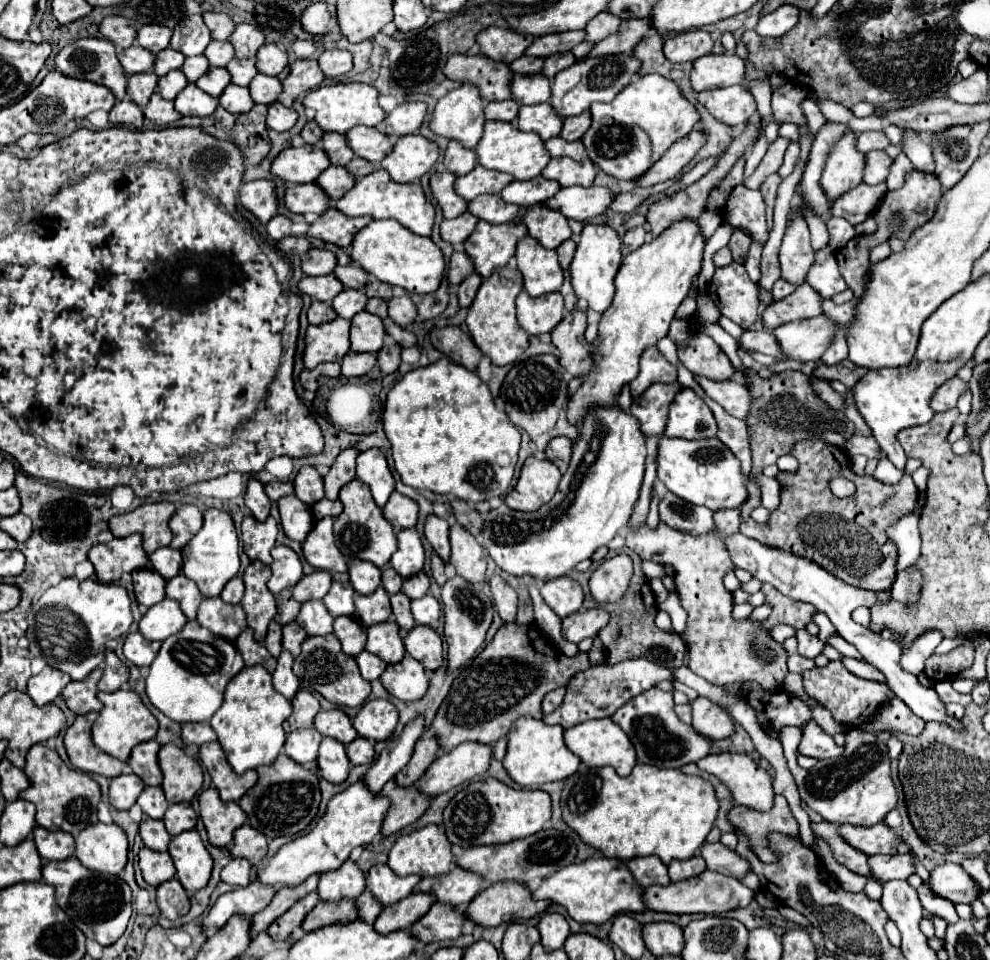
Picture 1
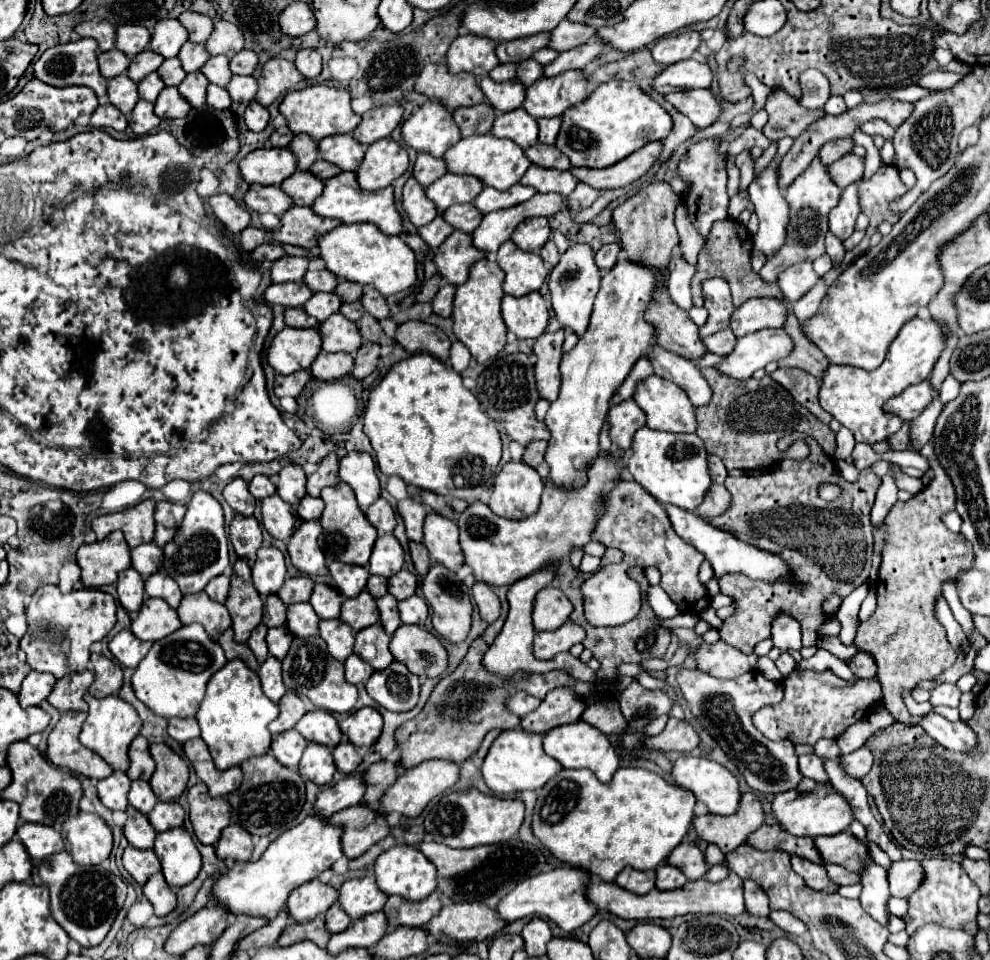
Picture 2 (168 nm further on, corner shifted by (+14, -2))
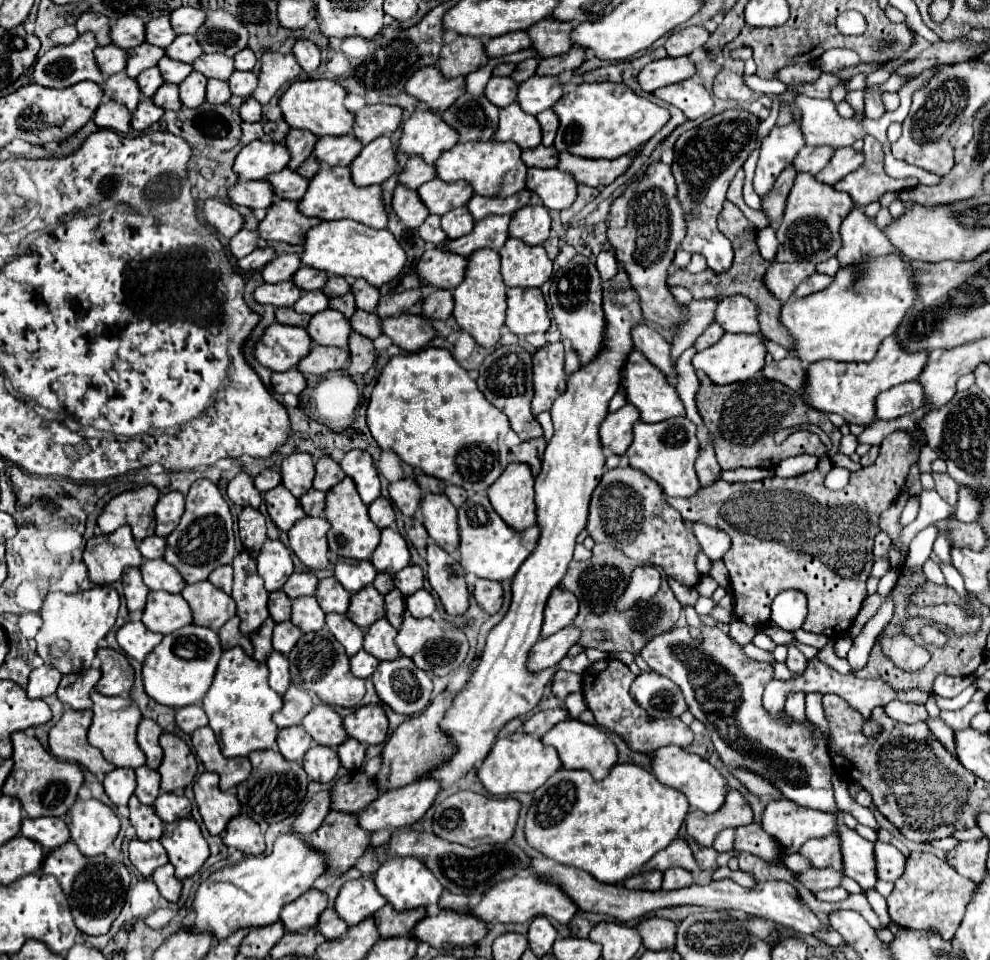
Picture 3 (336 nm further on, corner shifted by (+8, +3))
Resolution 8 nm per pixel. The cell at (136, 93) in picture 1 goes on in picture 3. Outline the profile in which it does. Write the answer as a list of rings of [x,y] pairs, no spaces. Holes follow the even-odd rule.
[[[118,72],[114,76],[110,76],[104,82],[104,94],[116,102],[122,102],[130,112],[136,110],[142,94],[140,88],[136,84],[136,80],[130,80],[124,72]]]

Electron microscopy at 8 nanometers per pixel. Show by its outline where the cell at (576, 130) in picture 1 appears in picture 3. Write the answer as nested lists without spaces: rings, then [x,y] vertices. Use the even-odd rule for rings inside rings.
[[[546,110],[546,112],[540,112],[536,118],[542,126],[542,144],[552,146],[556,130],[558,130],[558,116],[552,110]]]

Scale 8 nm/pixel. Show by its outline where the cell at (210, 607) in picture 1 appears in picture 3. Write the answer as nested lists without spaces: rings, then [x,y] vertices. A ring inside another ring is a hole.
[[[208,580],[188,584],[182,590],[182,596],[186,598],[186,602],[192,608],[194,624],[206,626],[214,632],[218,632],[226,620],[236,616],[236,604],[234,604],[232,596],[218,590]]]

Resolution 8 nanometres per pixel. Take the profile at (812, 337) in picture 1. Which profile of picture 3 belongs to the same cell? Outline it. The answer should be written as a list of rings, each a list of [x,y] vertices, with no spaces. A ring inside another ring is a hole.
[[[724,334],[714,346],[696,352],[692,358],[692,366],[696,370],[702,370],[712,380],[712,384],[724,386],[724,384],[734,384],[754,378],[764,366],[764,356],[766,356],[766,348],[762,344],[762,334],[750,334],[750,336]]]

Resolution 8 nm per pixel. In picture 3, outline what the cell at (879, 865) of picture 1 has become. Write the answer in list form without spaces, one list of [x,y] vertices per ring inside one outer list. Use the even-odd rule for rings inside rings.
[[[808,868],[808,870],[796,874],[796,880],[798,880],[802,886],[806,886],[810,892],[836,888],[836,886],[840,884],[840,878],[842,878],[842,872],[834,872],[832,868],[824,868],[824,870]]]

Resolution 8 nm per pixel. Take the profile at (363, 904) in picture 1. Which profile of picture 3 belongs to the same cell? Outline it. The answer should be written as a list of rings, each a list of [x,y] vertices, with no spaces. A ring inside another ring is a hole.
[[[326,908],[326,910],[320,914],[318,930],[320,930],[322,936],[326,936],[328,940],[334,940],[334,938],[340,938],[340,936],[348,930],[348,926],[344,924],[344,920],[338,920],[338,916],[334,916],[334,910],[332,910],[332,908]]]

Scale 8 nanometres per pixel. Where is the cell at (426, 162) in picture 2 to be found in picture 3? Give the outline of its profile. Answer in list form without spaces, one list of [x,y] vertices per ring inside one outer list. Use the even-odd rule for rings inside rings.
[[[410,156],[406,166],[398,174],[398,184],[404,184],[410,190],[416,190],[418,186],[430,180],[434,180],[434,168],[418,156]]]

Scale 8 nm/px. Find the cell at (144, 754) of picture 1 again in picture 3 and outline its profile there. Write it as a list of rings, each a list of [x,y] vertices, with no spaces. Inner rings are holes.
[[[148,718],[140,720],[140,724],[138,724],[138,744],[140,744],[140,748],[144,750],[144,754],[148,758],[146,766],[150,766],[154,770],[162,762],[162,748],[158,744],[160,734],[162,734],[162,728],[154,720],[148,720]]]

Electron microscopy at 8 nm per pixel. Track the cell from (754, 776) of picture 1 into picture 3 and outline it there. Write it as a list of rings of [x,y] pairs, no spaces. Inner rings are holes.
[[[664,746],[654,752],[654,758],[650,762],[652,774],[658,776],[658,780],[678,792],[682,792],[688,798],[688,804],[692,810],[702,812],[716,812],[722,806],[722,800],[726,798],[726,780],[720,776],[720,772],[702,760],[696,754],[690,754],[678,746]]]

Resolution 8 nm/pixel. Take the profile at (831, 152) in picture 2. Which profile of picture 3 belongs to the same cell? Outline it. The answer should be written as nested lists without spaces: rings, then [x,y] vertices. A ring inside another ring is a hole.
[[[806,146],[806,148],[802,148],[802,152],[798,152],[792,166],[796,168],[796,172],[816,174],[818,170],[822,170],[830,162],[830,154],[834,154],[834,148]]]

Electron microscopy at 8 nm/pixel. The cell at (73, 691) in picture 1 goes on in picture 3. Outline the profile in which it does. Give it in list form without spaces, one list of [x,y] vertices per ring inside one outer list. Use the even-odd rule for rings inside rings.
[[[88,668],[82,672],[74,672],[74,674],[66,674],[62,676],[62,682],[56,690],[56,696],[62,700],[66,698],[66,706],[72,710],[86,710],[92,708],[92,700],[90,700],[90,692],[96,686],[96,682],[100,680],[100,670],[98,668]]]

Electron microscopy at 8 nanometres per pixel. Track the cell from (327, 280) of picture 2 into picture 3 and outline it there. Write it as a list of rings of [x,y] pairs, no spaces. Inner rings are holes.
[[[300,266],[298,272],[292,276],[292,282],[302,290],[318,290],[326,284],[326,278],[328,276],[324,272],[316,272],[314,268]]]

